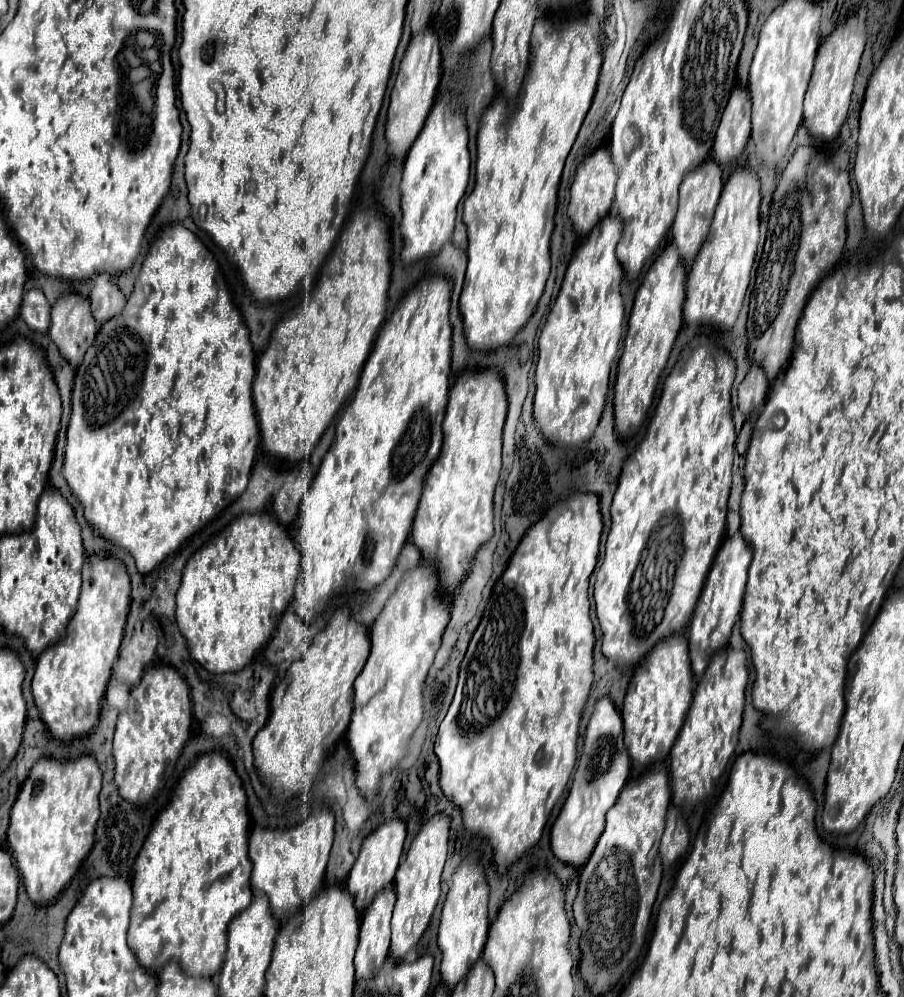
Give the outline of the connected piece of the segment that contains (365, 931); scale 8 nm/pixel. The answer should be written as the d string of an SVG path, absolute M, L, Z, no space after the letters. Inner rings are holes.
M387 885L363 913L359 947L355 955L355 977L357 981L371 979L383 965L389 953L389 921L395 905L395 889Z

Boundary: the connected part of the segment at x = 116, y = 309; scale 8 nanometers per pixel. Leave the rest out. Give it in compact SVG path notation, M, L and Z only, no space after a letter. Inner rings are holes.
M97 273L95 275L89 299L91 299L93 317L99 321L99 325L105 323L109 317L119 315L123 305L125 305L125 295L113 283L109 273Z

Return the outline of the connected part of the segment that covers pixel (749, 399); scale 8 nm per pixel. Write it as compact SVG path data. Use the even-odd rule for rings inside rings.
M753 363L743 383L739 385L739 411L743 415L749 415L751 411L759 409L765 403L767 389L769 389L769 381L763 367Z

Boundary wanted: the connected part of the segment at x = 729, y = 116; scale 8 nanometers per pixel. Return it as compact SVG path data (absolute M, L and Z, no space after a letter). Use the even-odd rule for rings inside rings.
M735 87L721 115L713 143L713 159L725 165L743 153L751 133L751 97L745 87Z

